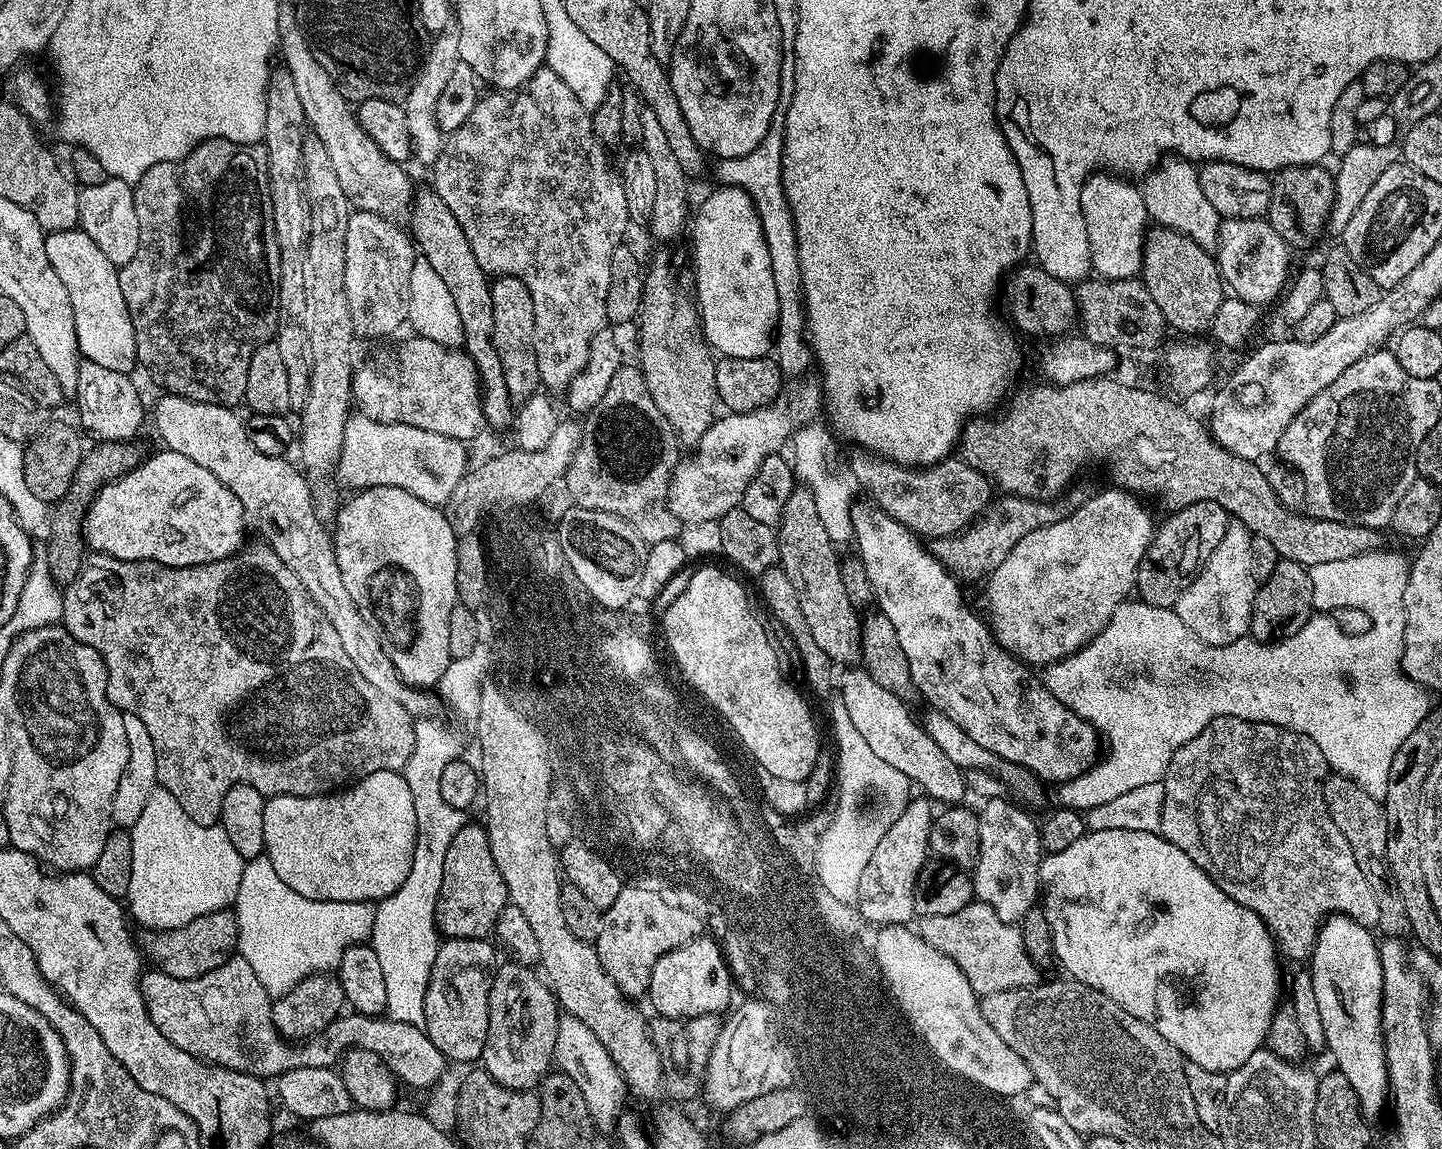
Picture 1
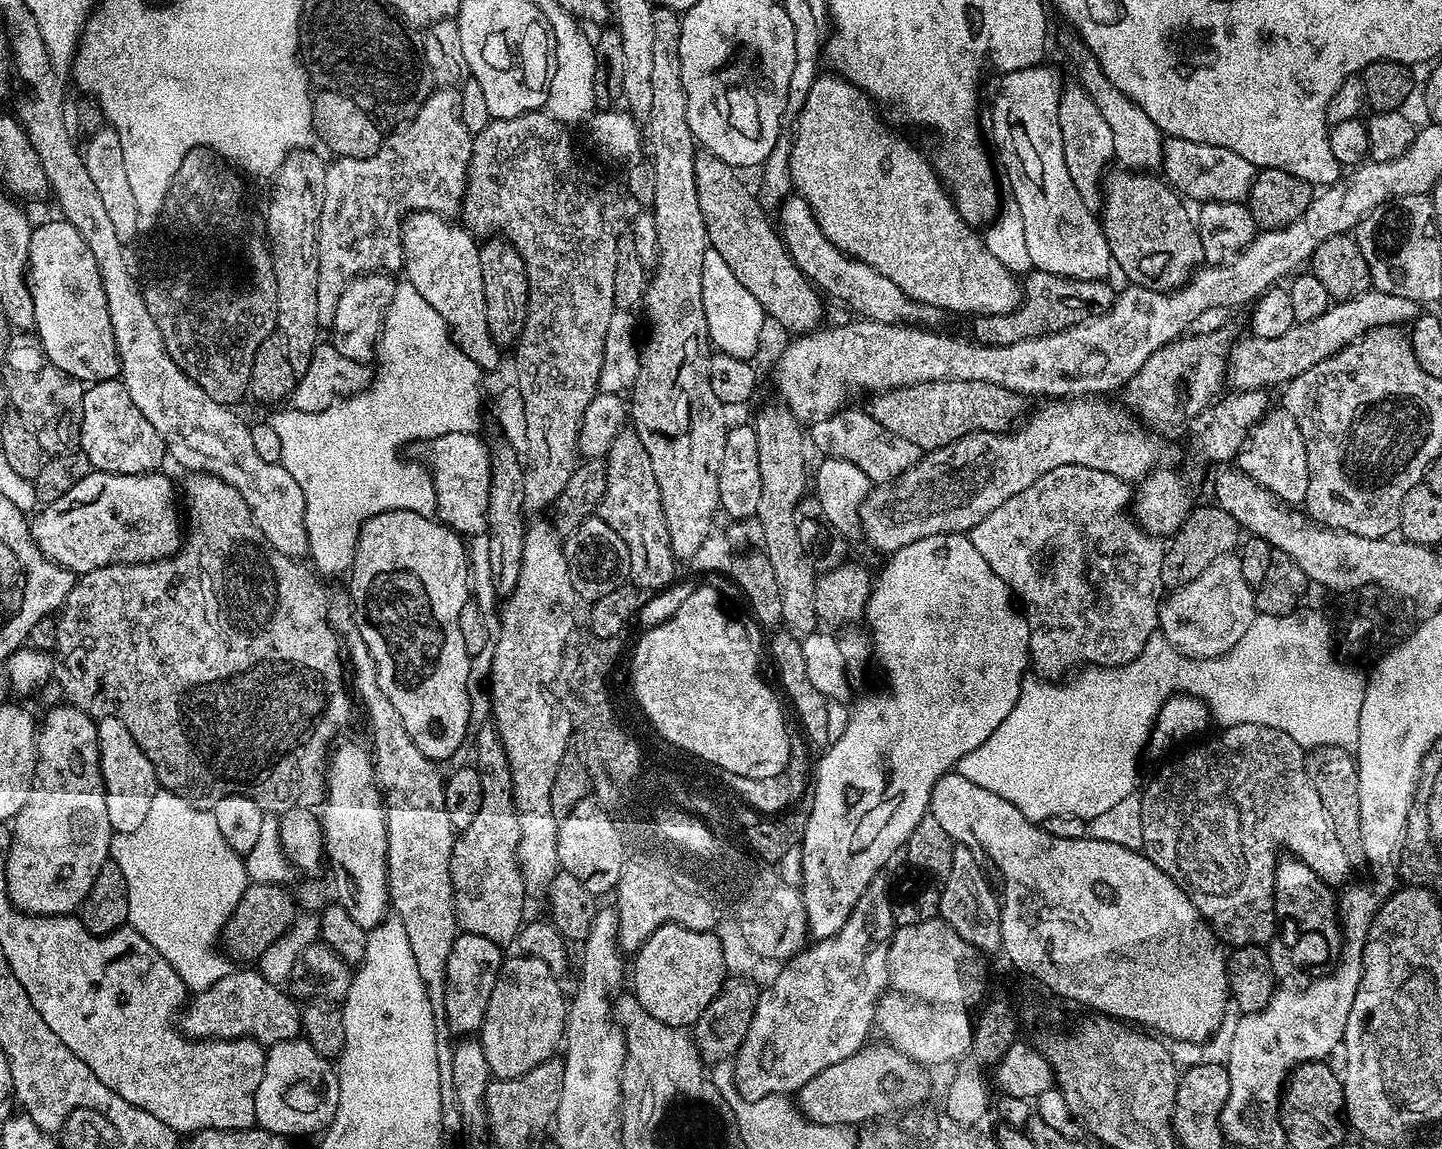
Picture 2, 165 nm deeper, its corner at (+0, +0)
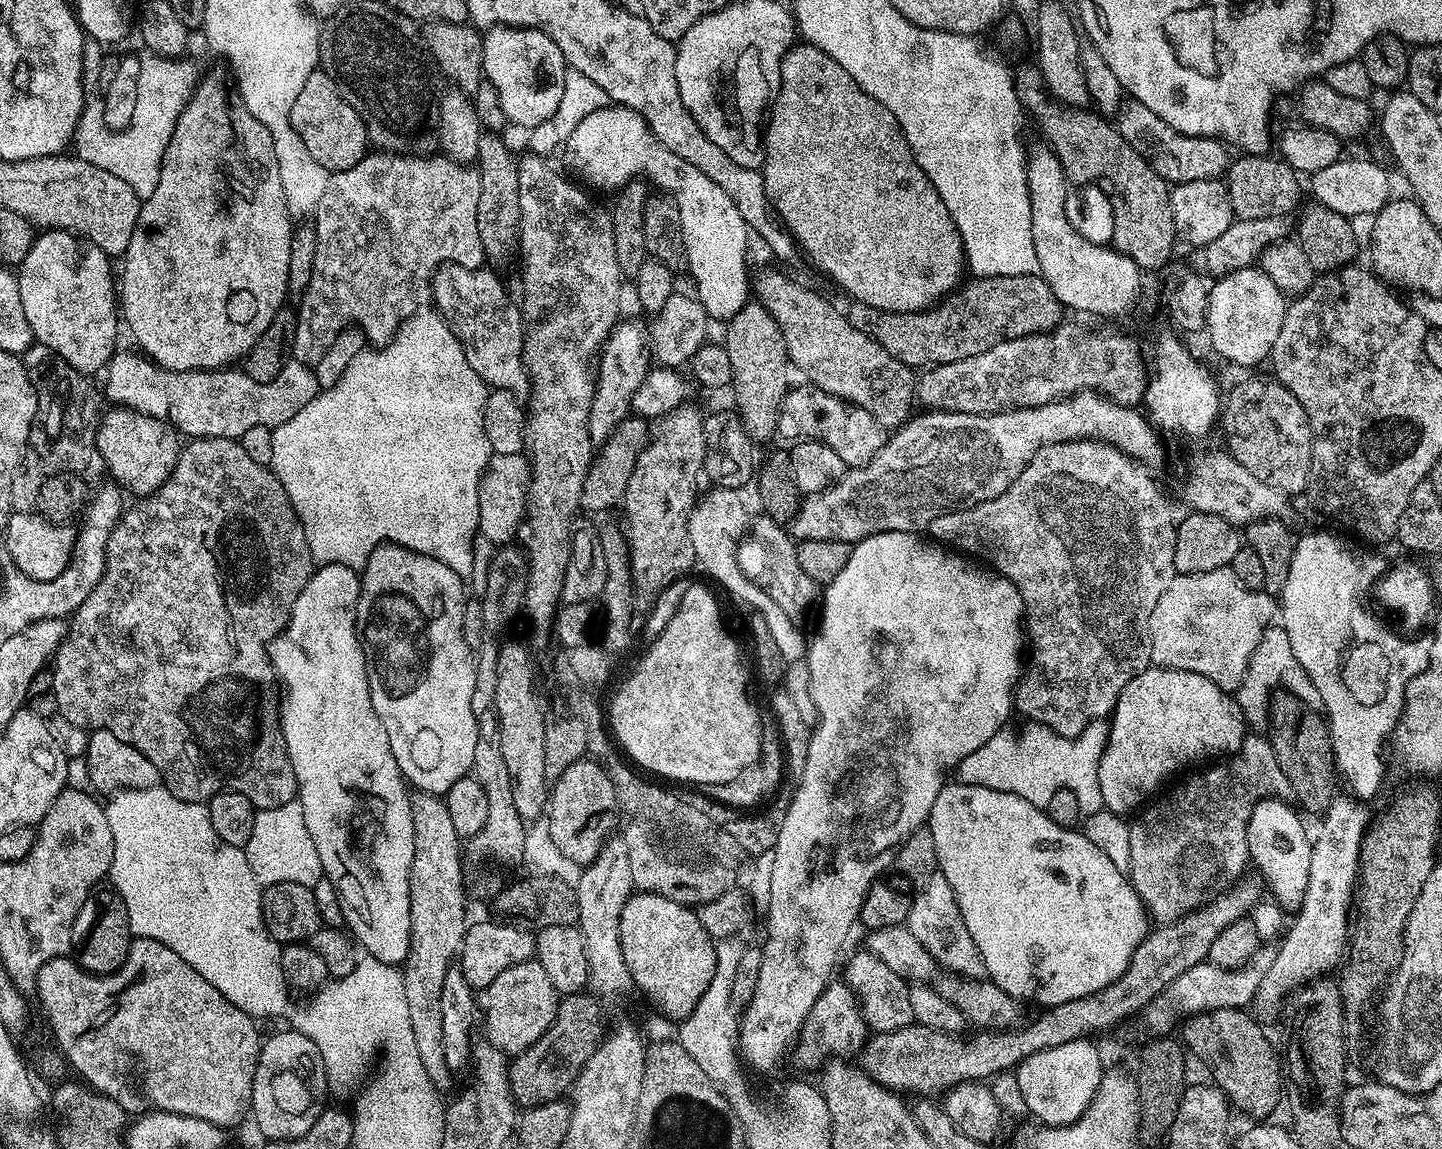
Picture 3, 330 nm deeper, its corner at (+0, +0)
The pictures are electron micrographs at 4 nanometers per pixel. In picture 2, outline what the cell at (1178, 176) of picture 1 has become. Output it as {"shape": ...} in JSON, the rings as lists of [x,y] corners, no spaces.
{"shape":[[[1069,34],[1064,40],[1064,52],[1076,63],[1076,72],[1080,87],[1086,89],[1090,98],[1094,98],[1094,106],[1098,106],[1098,114],[1106,118],[1110,126],[1112,137],[1114,138],[1114,160],[1121,169],[1129,172],[1147,172],[1159,169],[1164,162],[1164,142],[1158,126],[1146,118],[1146,112],[1142,110],[1133,100],[1126,98],[1114,82],[1102,70],[1096,55],[1087,48],[1083,40],[1075,34]]]}

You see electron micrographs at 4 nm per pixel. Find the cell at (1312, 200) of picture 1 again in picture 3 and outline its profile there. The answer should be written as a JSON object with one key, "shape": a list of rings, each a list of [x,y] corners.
{"shape":[[[1240,154],[1229,163],[1226,183],[1230,206],[1236,220],[1291,217],[1300,200],[1301,177],[1282,158],[1272,154]]]}

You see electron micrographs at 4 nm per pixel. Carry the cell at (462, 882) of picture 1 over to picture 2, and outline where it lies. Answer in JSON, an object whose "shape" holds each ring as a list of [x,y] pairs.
{"shape":[[[491,723],[479,725],[476,732],[474,767],[482,778],[482,806],[470,826],[459,829],[452,842],[450,878],[456,923],[460,932],[490,938],[490,942],[507,946],[520,935],[525,923],[526,889],[516,860],[518,850],[518,814],[510,778],[510,764],[498,730]]]}

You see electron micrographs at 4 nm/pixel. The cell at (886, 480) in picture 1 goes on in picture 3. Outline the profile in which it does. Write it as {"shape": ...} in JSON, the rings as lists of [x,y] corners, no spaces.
{"shape":[[[800,382],[797,388],[796,385],[789,387],[780,407],[776,431],[788,442],[817,440],[830,446],[830,450],[834,450],[848,468],[869,464],[889,438],[886,429],[870,413],[862,410],[862,406],[854,406],[834,394],[826,394],[826,390],[807,382]]]}

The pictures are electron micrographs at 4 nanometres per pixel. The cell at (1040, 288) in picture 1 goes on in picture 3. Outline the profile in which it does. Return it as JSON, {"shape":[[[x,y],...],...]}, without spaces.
{"shape":[[[807,42],[793,43],[780,63],[780,86],[774,93],[774,99],[770,104],[770,115],[766,120],[766,127],[762,132],[764,141],[764,162],[762,175],[764,177],[764,189],[771,211],[775,213],[781,224],[788,229],[788,233],[795,238],[799,251],[808,255],[808,260],[824,276],[829,276],[846,295],[855,303],[874,306],[883,312],[925,312],[940,303],[949,292],[955,292],[962,283],[962,277],[966,272],[964,259],[964,243],[954,226],[954,220],[946,210],[938,190],[926,178],[926,174],[916,165],[916,155],[910,150],[894,114],[882,106],[882,102],[874,102],[870,94],[866,94],[822,50],[818,50]]]}

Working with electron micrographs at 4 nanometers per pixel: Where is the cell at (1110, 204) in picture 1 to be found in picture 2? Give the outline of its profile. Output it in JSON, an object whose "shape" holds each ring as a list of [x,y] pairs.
{"shape":[[[1079,83],[1065,87],[1060,93],[1058,108],[1058,130],[1062,130],[1062,154],[1066,158],[1066,170],[1070,170],[1070,178],[1076,187],[1076,194],[1081,205],[1099,209],[1102,204],[1102,181],[1106,169],[1114,160],[1114,138],[1110,126],[1102,114],[1098,114],[1098,106],[1094,106],[1094,98]]]}

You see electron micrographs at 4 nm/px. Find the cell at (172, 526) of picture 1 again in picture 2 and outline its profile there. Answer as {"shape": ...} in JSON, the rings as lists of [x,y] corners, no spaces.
{"shape":[[[89,472],[78,486],[70,486],[62,498],[43,505],[40,511],[44,512],[37,511],[31,517],[32,537],[38,550],[73,574],[111,564],[145,564],[176,555],[182,547],[182,516],[176,513],[178,488],[162,473]]]}

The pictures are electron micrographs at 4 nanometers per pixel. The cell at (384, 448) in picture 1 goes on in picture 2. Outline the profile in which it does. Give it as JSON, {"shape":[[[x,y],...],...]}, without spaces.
{"shape":[[[469,430],[446,434],[427,445],[428,460],[426,459],[426,464],[431,471],[432,485],[436,491],[436,512],[443,523],[464,538],[469,538],[468,536],[483,537],[488,531],[488,499],[490,498],[490,474],[492,473],[488,457],[490,448],[489,445],[484,445],[474,433],[475,431]]]}

